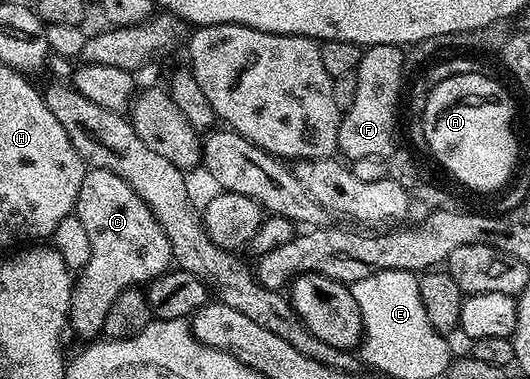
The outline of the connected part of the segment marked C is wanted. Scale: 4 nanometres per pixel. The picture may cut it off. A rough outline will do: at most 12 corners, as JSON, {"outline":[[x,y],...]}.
{"outline":[[111,170],[86,171],[75,214],[91,258],[67,324],[102,335],[119,294],[174,258],[156,214]]}

